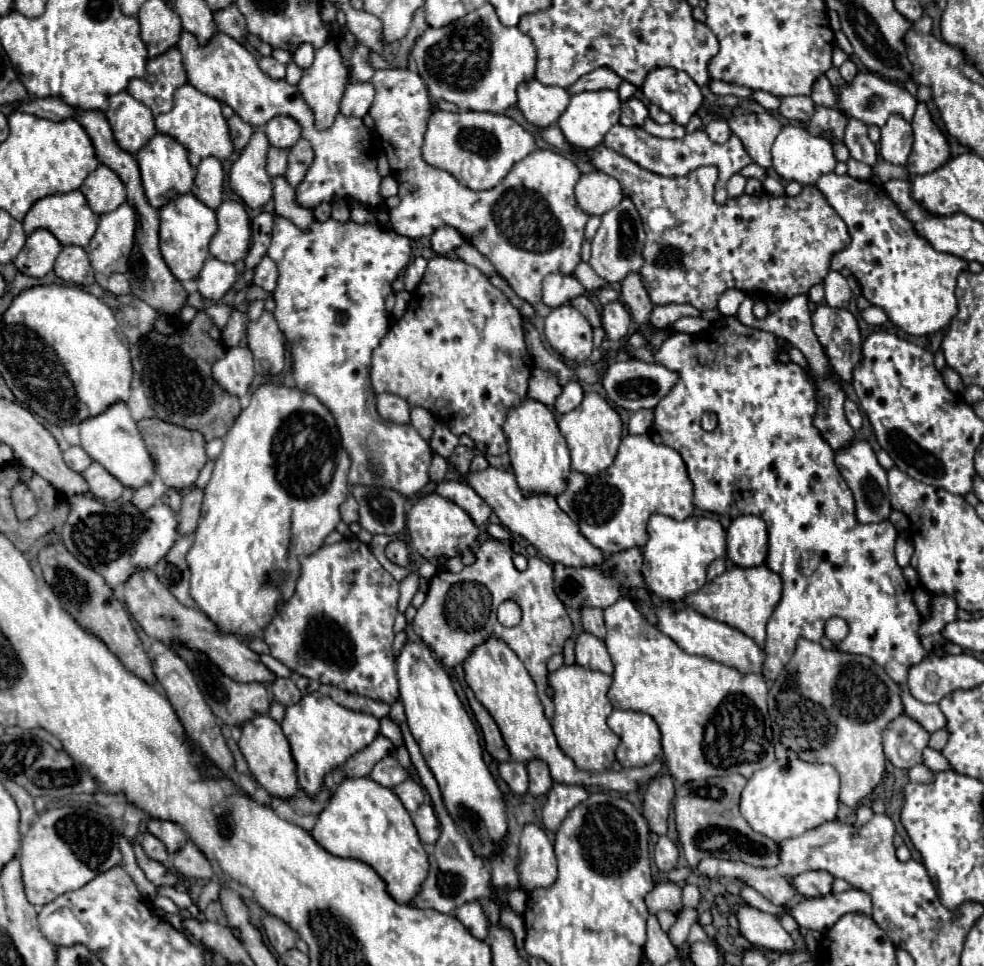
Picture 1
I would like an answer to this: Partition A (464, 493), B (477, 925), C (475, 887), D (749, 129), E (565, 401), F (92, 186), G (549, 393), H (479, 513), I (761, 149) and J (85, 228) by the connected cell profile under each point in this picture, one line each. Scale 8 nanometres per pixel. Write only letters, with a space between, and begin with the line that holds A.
A H
B
C
D I
E
F
G
J

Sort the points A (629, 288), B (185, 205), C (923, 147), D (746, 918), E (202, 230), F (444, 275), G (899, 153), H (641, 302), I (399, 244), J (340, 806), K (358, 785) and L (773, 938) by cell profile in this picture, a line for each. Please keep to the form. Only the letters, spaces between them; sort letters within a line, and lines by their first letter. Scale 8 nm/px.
A H
B E
C
D L
F
G
I
J K

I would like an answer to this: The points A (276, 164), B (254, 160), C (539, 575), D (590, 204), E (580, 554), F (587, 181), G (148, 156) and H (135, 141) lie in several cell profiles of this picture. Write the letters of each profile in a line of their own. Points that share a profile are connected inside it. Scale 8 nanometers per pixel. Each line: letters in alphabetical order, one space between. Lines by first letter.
A
B
C
D F
E
G
H

